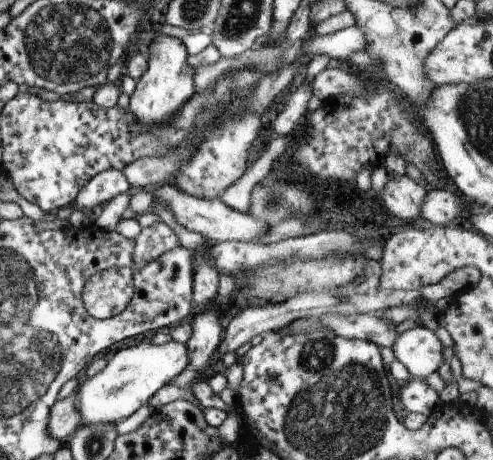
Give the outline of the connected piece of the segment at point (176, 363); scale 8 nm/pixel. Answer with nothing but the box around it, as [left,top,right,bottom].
[73,341,187,426]

